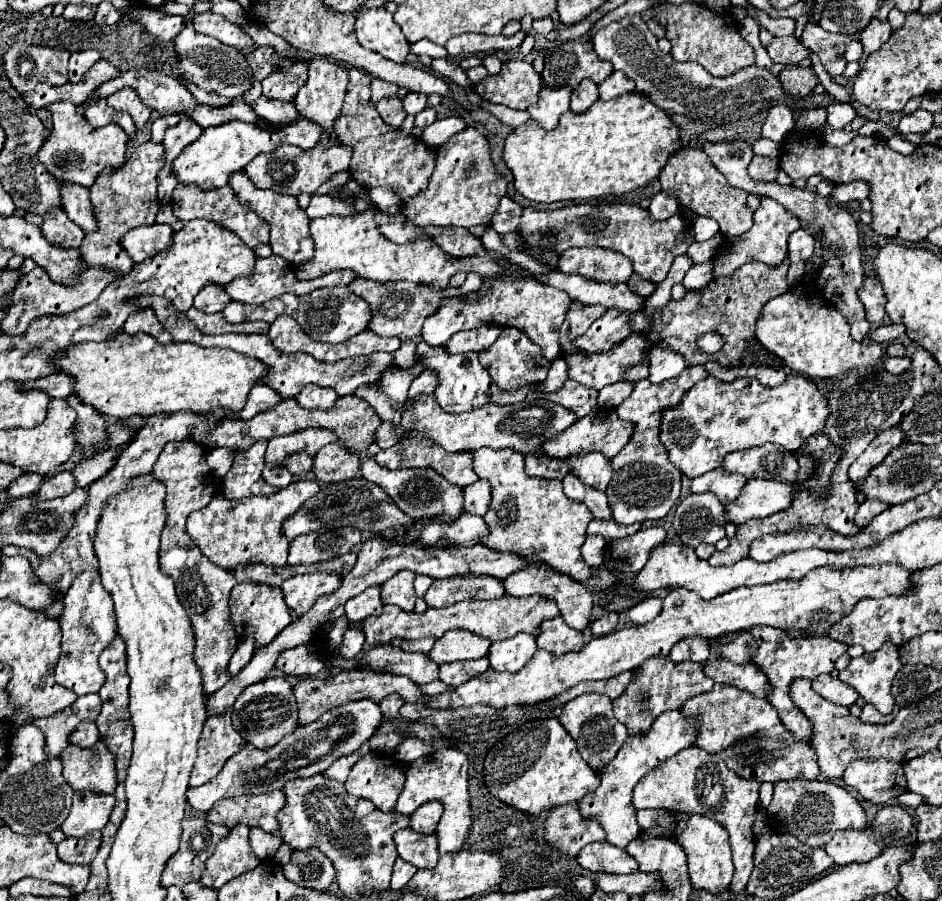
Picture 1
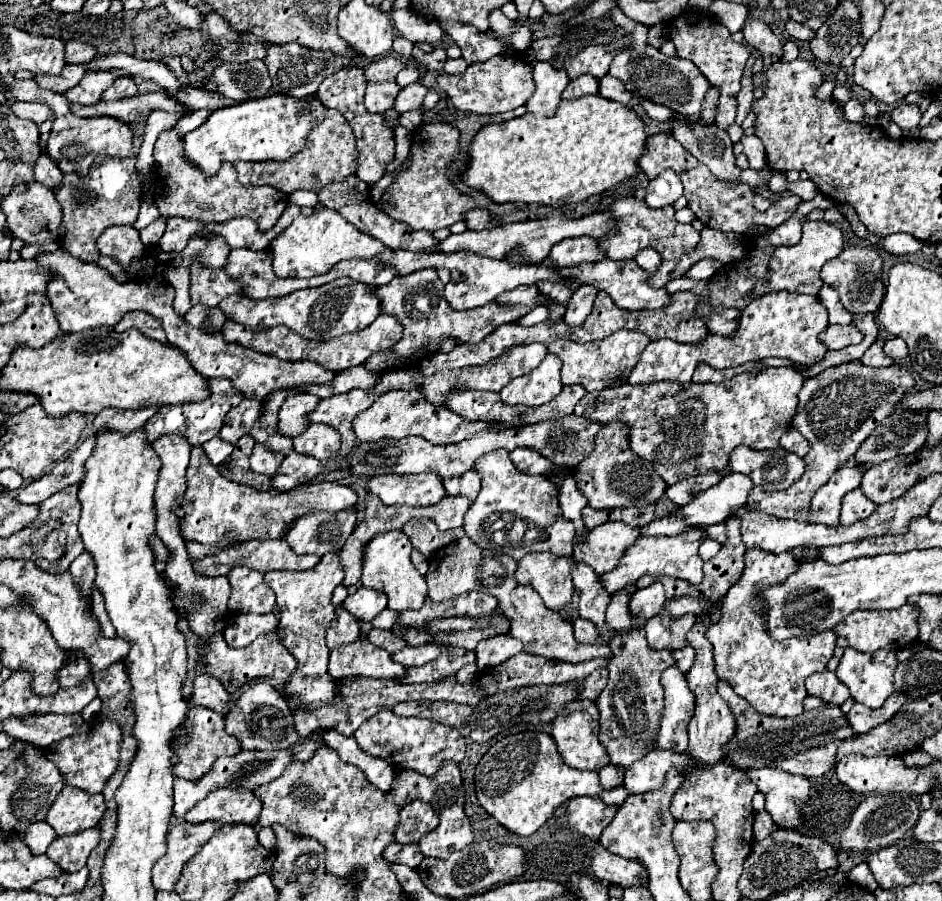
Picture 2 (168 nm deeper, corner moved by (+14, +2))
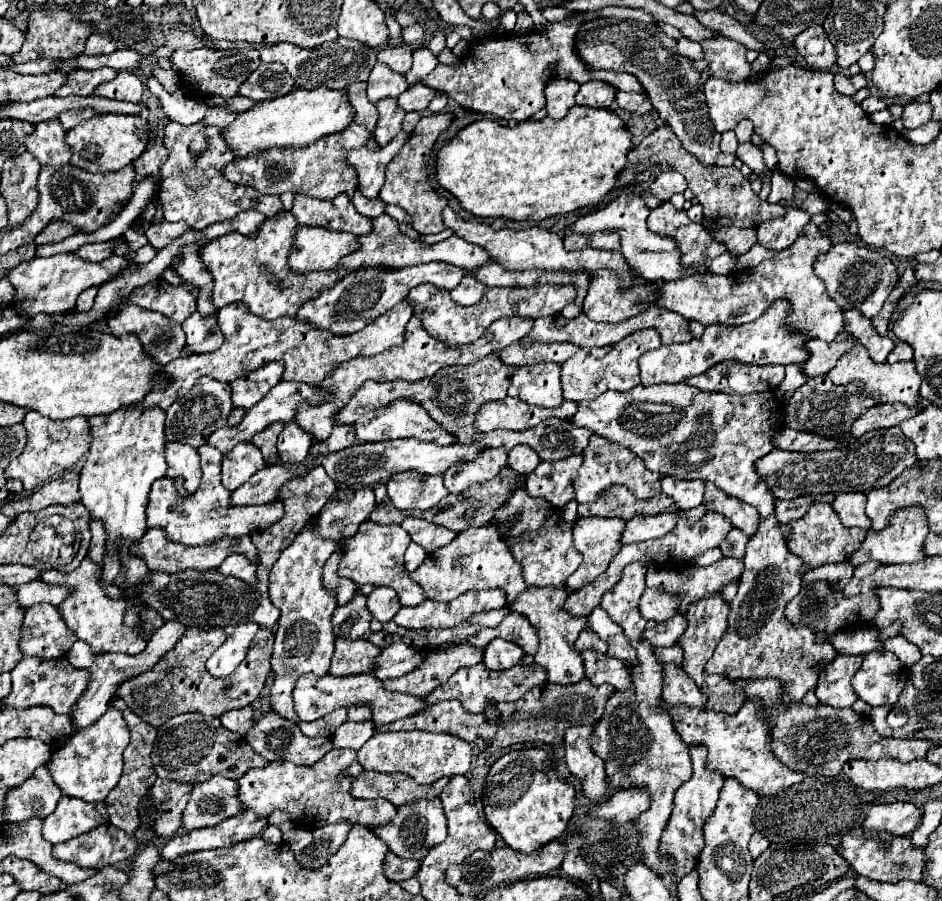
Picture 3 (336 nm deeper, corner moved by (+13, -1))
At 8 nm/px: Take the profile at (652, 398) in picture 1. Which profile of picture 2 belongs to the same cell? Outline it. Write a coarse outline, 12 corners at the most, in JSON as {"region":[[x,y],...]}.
{"region":[[613,422],[573,478],[591,508],[655,504],[667,484]]}

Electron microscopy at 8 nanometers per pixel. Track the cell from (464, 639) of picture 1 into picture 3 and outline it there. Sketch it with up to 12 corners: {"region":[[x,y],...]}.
{"region":[[402,641],[382,649],[378,679],[402,677],[424,659]]}

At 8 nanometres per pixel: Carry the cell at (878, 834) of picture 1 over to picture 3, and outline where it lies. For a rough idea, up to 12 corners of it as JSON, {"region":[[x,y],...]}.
{"region":[[900,801],[874,805],[862,823],[876,833],[908,837],[918,807]]}

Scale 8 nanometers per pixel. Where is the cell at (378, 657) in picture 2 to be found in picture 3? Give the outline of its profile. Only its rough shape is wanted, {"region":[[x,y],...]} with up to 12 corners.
{"region":[[336,639],[332,675],[372,673],[382,651],[368,639]]}

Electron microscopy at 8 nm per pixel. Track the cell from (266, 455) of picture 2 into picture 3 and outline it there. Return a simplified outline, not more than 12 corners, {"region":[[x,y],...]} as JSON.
{"region":[[274,423],[252,439],[268,465],[280,461],[276,437],[284,423]]}

